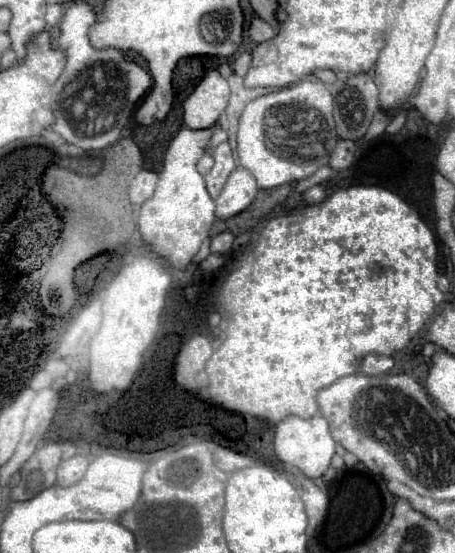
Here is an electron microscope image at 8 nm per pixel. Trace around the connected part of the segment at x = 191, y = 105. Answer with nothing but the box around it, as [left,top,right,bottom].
[183,70,229,128]

